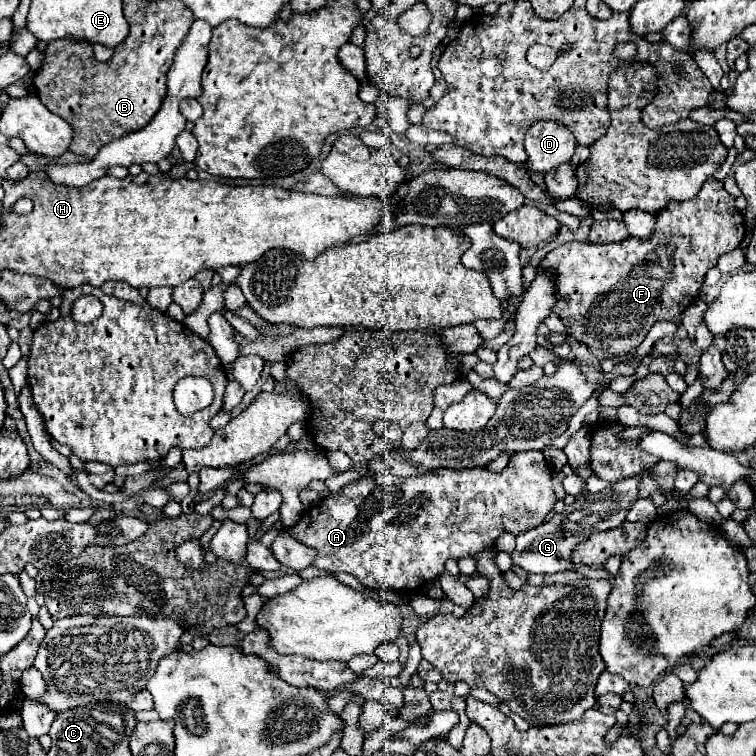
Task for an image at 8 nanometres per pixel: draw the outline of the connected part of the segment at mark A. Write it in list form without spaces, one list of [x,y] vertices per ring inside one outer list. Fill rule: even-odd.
[[[531,450],[511,456],[501,474],[493,474],[487,468],[439,468],[407,480],[391,474],[367,476],[343,486],[337,494],[329,494],[311,510],[303,510],[299,522],[287,528],[287,532],[295,536],[295,540],[319,552],[315,562],[317,568],[353,574],[365,588],[415,594],[445,572],[447,558],[459,560],[463,556],[481,554],[483,550],[493,548],[495,540],[503,532],[519,536],[521,532],[543,524],[555,502],[557,498],[551,486],[551,468],[541,452]]]

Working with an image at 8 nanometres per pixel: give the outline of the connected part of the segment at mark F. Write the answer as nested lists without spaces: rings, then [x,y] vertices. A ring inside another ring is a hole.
[[[715,178],[707,180],[707,184],[703,184],[703,188],[699,190],[699,194],[693,198],[693,200],[685,200],[685,202],[669,202],[667,204],[669,208],[661,210],[657,214],[657,224],[655,224],[655,234],[651,238],[627,238],[623,242],[615,242],[615,244],[591,244],[591,242],[567,242],[555,250],[551,250],[549,254],[543,256],[543,260],[539,262],[539,270],[547,270],[547,272],[553,272],[555,276],[555,296],[557,296],[557,302],[553,306],[553,312],[565,322],[567,326],[567,332],[569,336],[573,336],[577,342],[589,346],[589,348],[597,348],[597,350],[603,350],[603,352],[609,352],[609,354],[621,354],[621,356],[627,356],[631,354],[641,342],[643,338],[647,336],[649,328],[655,324],[655,322],[661,322],[661,320],[667,320],[667,322],[673,322],[677,326],[681,326],[681,312],[693,304],[699,296],[699,288],[703,284],[703,278],[707,274],[709,268],[717,266],[717,260],[721,254],[725,252],[731,252],[735,250],[741,240],[745,238],[745,218],[743,214],[735,208],[735,198],[725,192],[723,184]]]

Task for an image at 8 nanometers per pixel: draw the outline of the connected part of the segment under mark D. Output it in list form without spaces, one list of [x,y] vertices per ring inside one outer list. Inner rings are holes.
[[[537,122],[525,134],[527,172],[545,174],[551,168],[567,164],[575,152],[575,136],[557,122]]]

